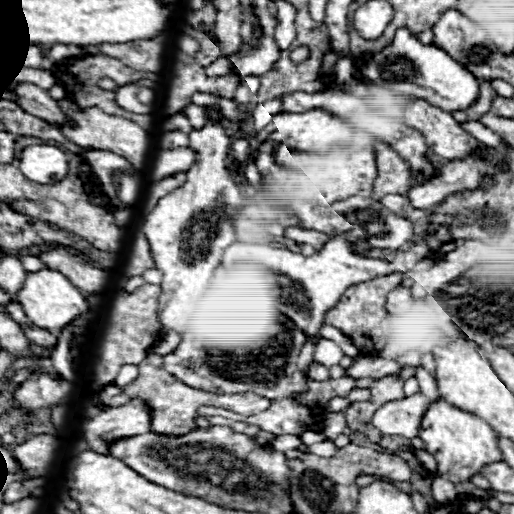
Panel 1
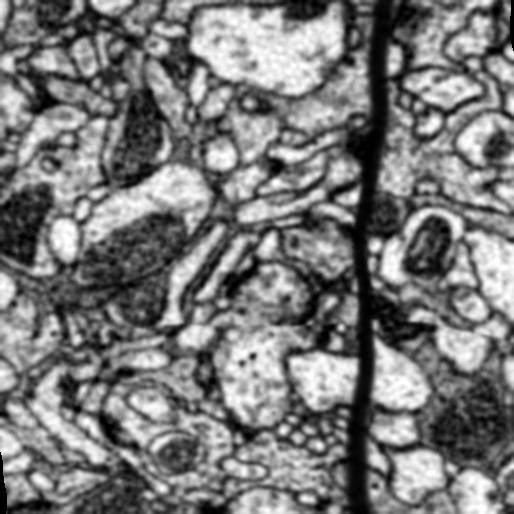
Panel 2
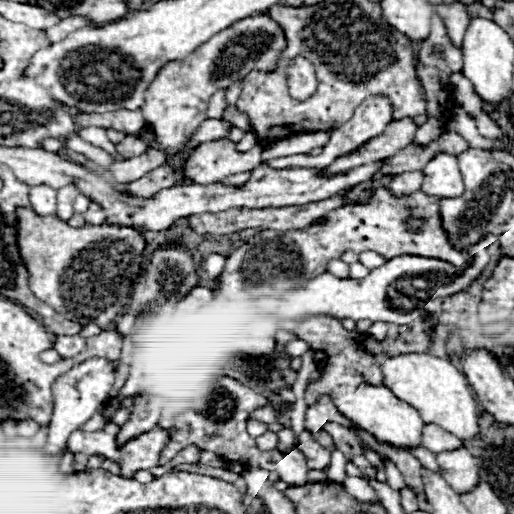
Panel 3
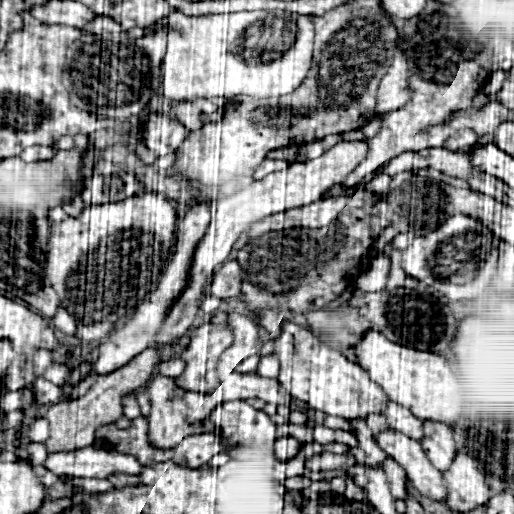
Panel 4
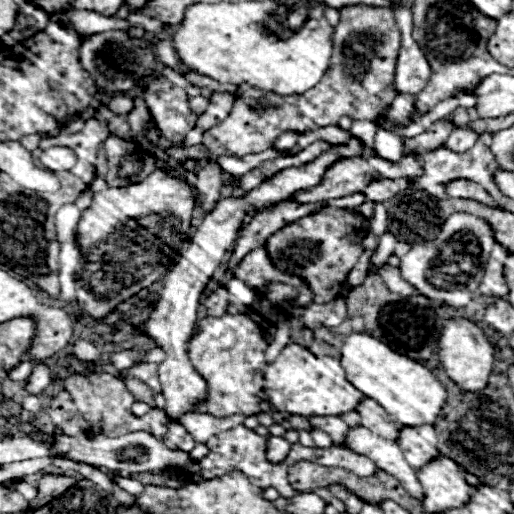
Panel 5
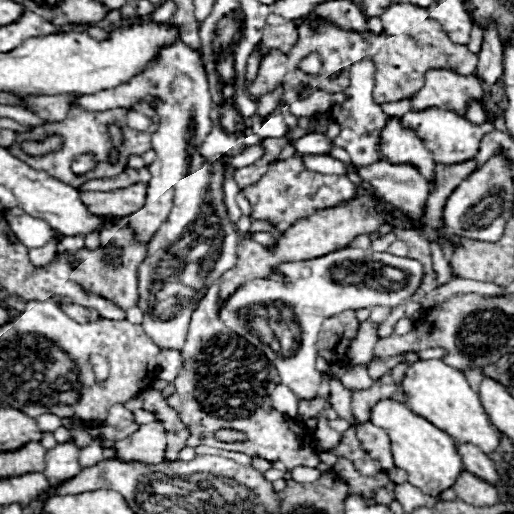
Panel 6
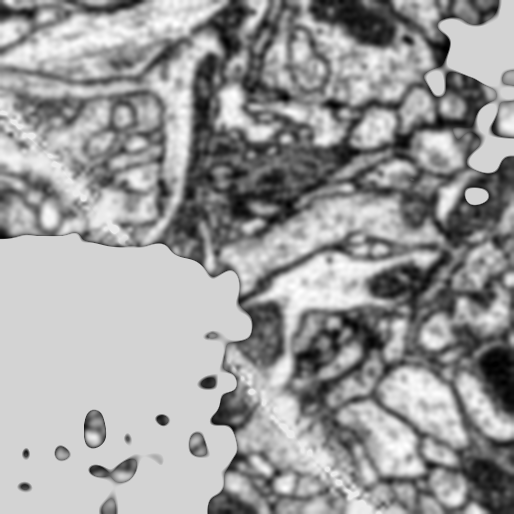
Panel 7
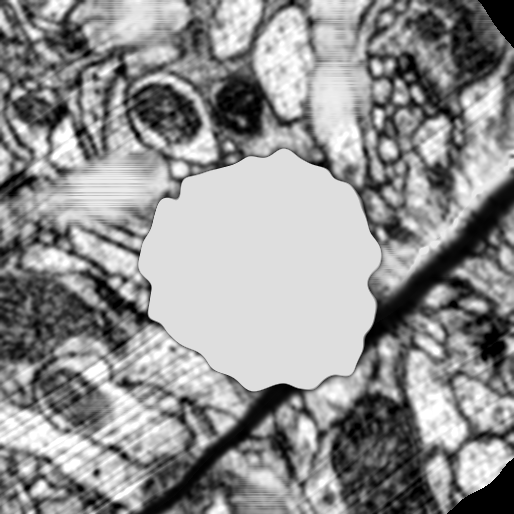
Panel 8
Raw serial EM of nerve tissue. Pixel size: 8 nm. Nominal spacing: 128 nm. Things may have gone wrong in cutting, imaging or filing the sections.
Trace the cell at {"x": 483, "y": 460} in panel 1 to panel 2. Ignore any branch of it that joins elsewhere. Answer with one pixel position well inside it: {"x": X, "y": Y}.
{"x": 324, "y": 380}

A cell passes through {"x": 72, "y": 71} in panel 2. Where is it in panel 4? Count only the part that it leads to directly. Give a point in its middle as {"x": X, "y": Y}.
{"x": 22, "y": 104}

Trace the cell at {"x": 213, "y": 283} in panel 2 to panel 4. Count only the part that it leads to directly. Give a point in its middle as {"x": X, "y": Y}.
{"x": 324, "y": 212}

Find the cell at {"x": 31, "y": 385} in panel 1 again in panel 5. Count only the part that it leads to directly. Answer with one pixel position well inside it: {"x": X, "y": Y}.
{"x": 6, "y": 344}

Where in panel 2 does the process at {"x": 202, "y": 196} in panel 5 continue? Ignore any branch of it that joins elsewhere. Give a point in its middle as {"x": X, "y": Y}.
{"x": 221, "y": 156}

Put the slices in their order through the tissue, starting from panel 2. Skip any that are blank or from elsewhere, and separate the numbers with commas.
2, 5, 4, 8, 3, 7, 6, 1

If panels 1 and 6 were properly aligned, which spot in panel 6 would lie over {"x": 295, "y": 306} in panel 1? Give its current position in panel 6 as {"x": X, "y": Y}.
{"x": 273, "y": 336}

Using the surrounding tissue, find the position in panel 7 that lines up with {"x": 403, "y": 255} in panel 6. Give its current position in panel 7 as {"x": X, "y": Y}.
{"x": 384, "y": 261}

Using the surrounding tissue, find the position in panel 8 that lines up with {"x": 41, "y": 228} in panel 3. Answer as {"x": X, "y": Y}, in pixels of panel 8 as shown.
{"x": 330, "y": 421}

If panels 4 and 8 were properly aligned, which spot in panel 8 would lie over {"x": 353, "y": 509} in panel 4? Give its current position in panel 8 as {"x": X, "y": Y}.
{"x": 425, "y": 49}

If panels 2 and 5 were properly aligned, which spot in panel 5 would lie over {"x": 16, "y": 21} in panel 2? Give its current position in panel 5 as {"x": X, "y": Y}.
{"x": 21, "y": 21}

